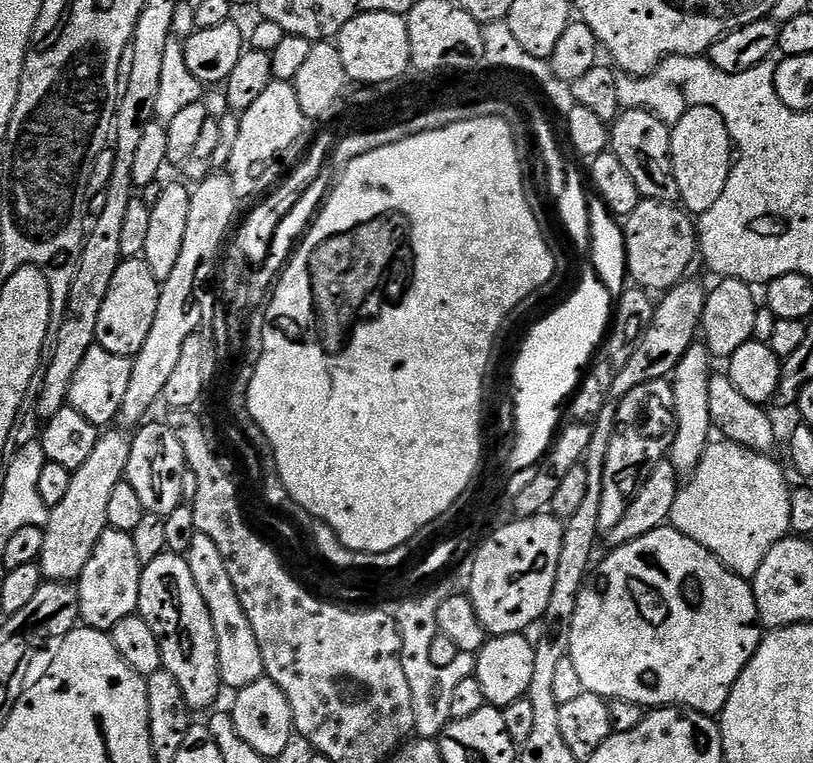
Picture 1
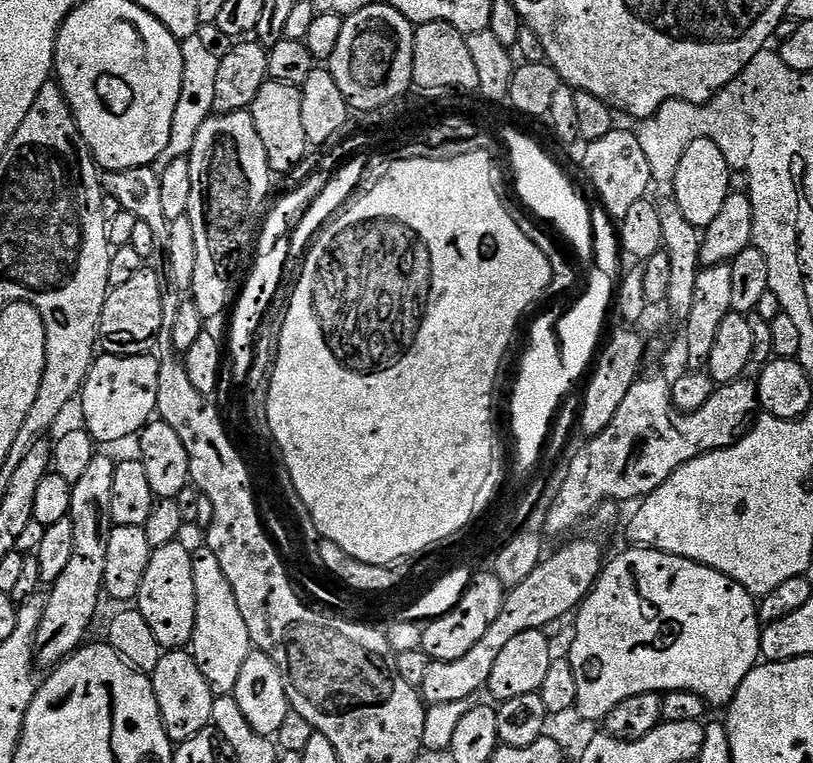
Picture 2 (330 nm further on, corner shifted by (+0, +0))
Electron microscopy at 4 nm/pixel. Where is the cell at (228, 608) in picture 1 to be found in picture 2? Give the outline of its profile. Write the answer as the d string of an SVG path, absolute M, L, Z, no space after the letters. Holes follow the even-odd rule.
M200 546L192 552L192 569L194 570L194 634L190 651L194 662L198 662L198 670L202 670L202 678L210 686L212 695L230 696L233 695L238 686L238 677L242 675L242 665L246 663L246 658L254 650L250 630L246 630L246 621L242 618L242 613L238 610L238 602L234 599L234 590L230 590L230 582L226 579L226 574L222 571L222 565L218 563L218 558L214 550L207 546Z

